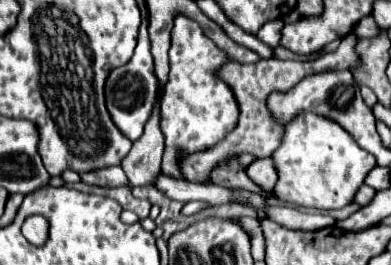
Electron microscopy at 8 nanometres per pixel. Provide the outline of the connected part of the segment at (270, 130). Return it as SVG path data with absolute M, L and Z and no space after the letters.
M351 33L347 35L339 49L333 53L325 53L313 61L281 61L281 59L261 59L259 63L253 65L241 65L241 63L227 63L219 75L225 83L229 83L229 87L233 89L241 115L239 115L239 125L221 141L217 143L215 149L197 153L197 155L189 155L185 159L181 159L181 171L187 177L187 181L193 183L205 183L211 169L217 167L217 163L221 163L223 159L237 155L237 153L253 153L257 157L269 157L275 153L275 149L281 145L283 133L285 133L285 125L281 125L277 119L273 119L271 111L267 109L267 97L273 91L279 93L287 93L291 87L295 87L305 75L309 73L317 73L317 71L327 71L327 69L351 69L353 63L357 63L357 53L355 53L355 43L357 37Z

